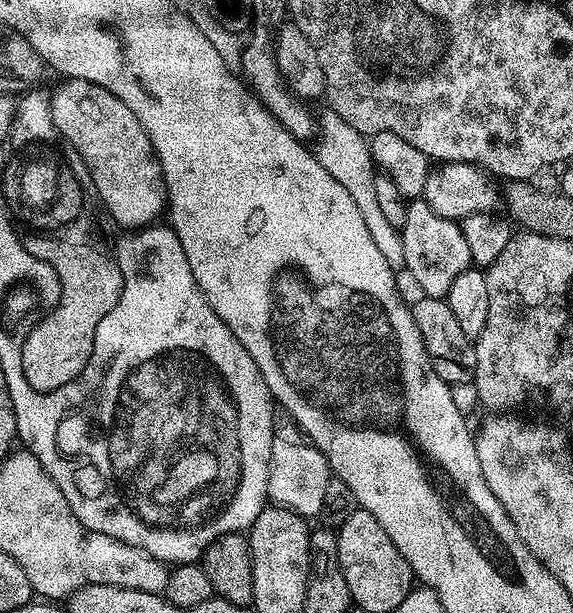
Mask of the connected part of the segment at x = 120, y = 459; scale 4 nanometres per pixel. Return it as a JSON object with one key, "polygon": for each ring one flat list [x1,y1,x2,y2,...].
{"polygon":[[160,224,144,227,144,249,132,249,132,257,128,257,128,277,124,285,136,285,136,289,132,289,132,293,122,293,118,307,110,311,102,323,98,323,95,352,87,371,82,371,80,381,72,385,64,397,42,405,42,409,36,411,36,419,16,423,16,435,21,442,24,440,23,448,34,454,54,483,58,483,58,491,66,495,66,503,70,503,74,515,88,533,110,535,154,555,159,561,186,565,199,562,204,556,204,548,214,539,251,529,254,519,258,519,260,512,266,508,274,398,266,387,266,379,262,379,262,371,258,371,258,363,250,359,250,351,246,351,230,327,218,319,214,307,210,307,198,287,186,259,186,251,182,251,182,243,178,243,178,235,167,224]]}

